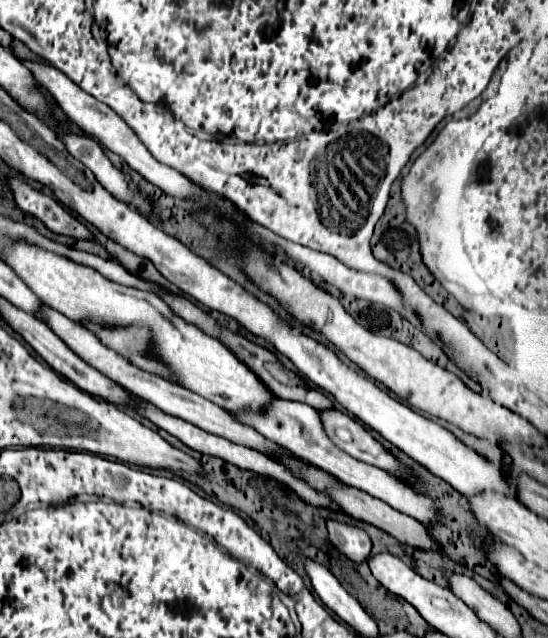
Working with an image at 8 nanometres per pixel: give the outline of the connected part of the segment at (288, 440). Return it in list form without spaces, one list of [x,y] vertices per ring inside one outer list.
[[[275,398],[273,404],[267,408],[267,412],[259,412],[259,414],[233,414],[239,422],[253,426],[257,432],[261,432],[265,438],[285,446],[287,450],[291,450],[295,456],[305,458],[311,464],[317,464],[317,468],[325,468],[325,472],[337,476],[341,482],[345,484],[353,484],[355,488],[361,488],[365,492],[369,492],[371,496],[377,496],[381,500],[385,500],[391,508],[397,508],[399,512],[405,512],[407,516],[413,516],[415,520],[419,520],[425,526],[439,526],[443,522],[443,514],[441,510],[433,504],[433,500],[425,494],[419,494],[415,488],[411,488],[409,484],[401,482],[399,478],[391,476],[389,472],[375,468],[371,464],[359,462],[357,458],[349,456],[347,452],[341,452],[341,448],[337,448],[327,436],[325,430],[321,428],[321,416],[315,408],[311,408],[309,404],[303,402],[291,402],[291,400],[281,400]]]

